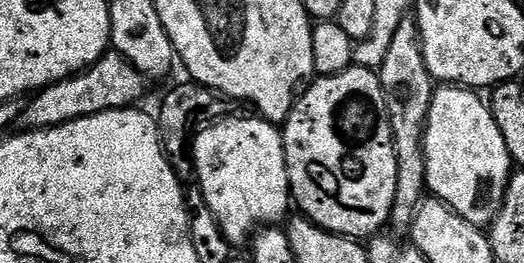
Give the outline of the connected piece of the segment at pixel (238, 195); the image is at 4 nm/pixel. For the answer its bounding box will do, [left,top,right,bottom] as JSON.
[190,115,290,247]

